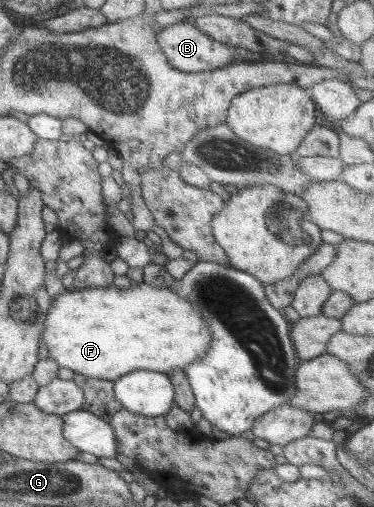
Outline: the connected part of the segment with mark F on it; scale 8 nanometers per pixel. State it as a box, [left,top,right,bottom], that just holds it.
[40,282,211,382]

